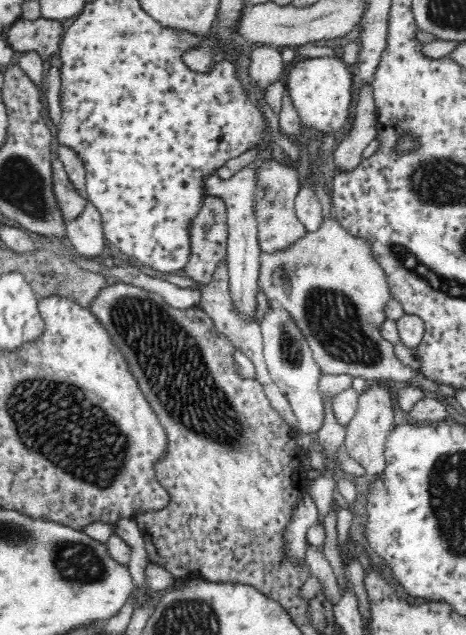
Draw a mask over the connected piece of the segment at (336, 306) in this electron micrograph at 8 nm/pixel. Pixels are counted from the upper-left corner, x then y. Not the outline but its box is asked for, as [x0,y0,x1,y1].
[260,215,414,385]

